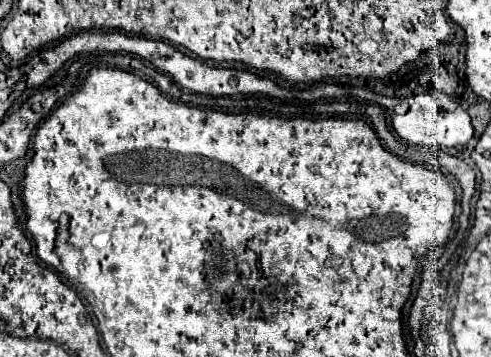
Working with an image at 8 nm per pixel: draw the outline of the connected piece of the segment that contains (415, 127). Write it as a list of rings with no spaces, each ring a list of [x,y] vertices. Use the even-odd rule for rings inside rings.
[[[429,89],[427,93],[421,95],[411,95],[407,97],[409,101],[409,111],[403,115],[391,113],[391,123],[395,133],[409,145],[431,145],[437,149],[445,147],[459,147],[465,145],[473,137],[473,127],[471,127],[471,117],[467,111],[449,95],[441,93],[439,89]]]

